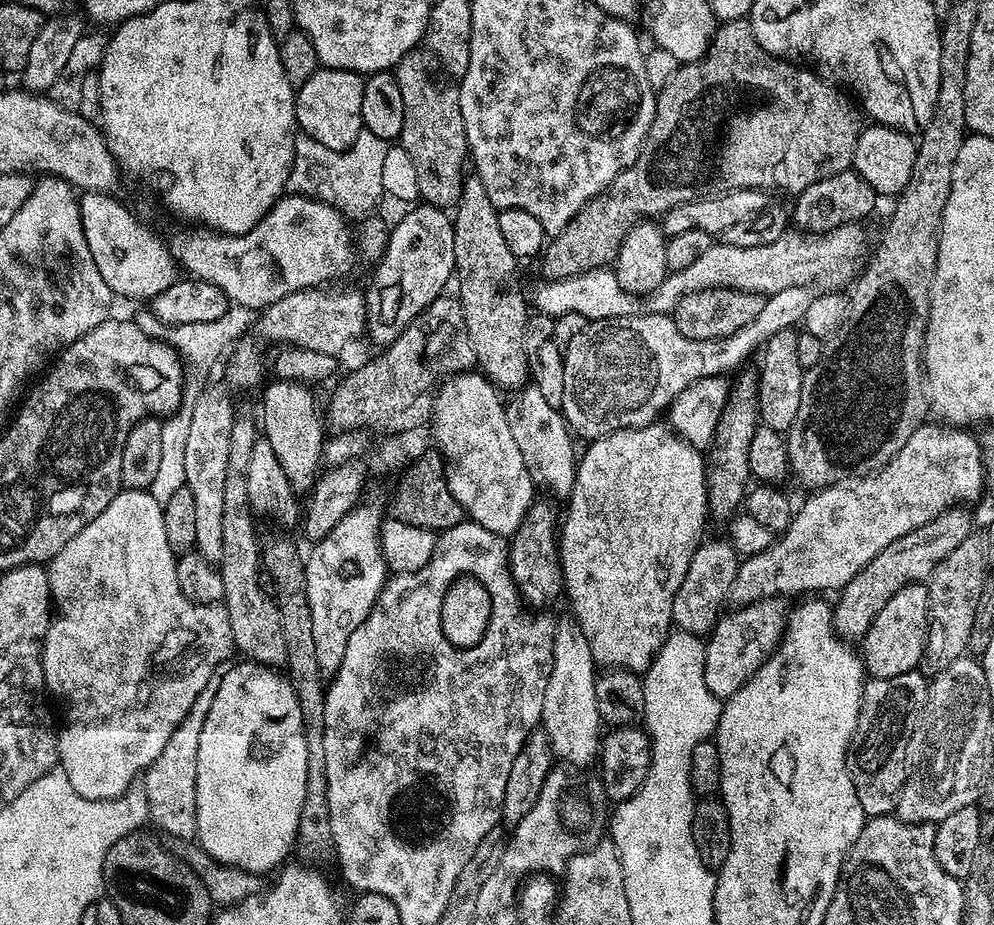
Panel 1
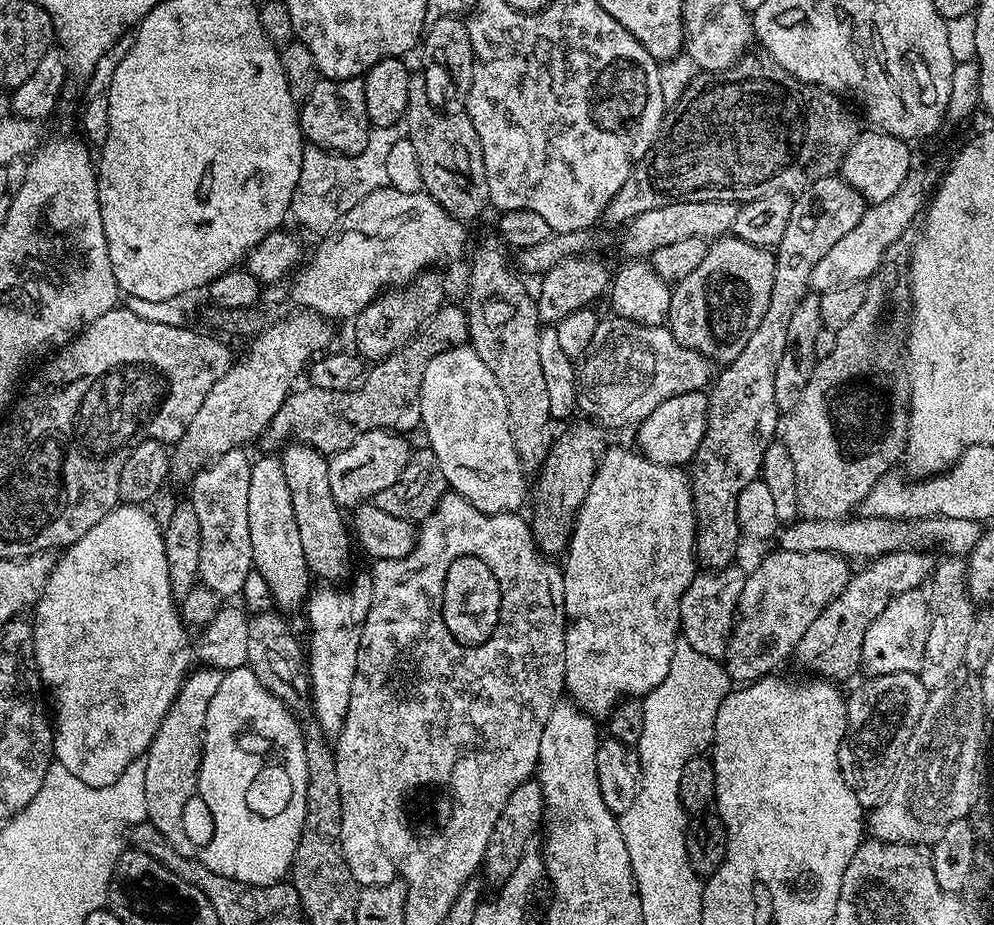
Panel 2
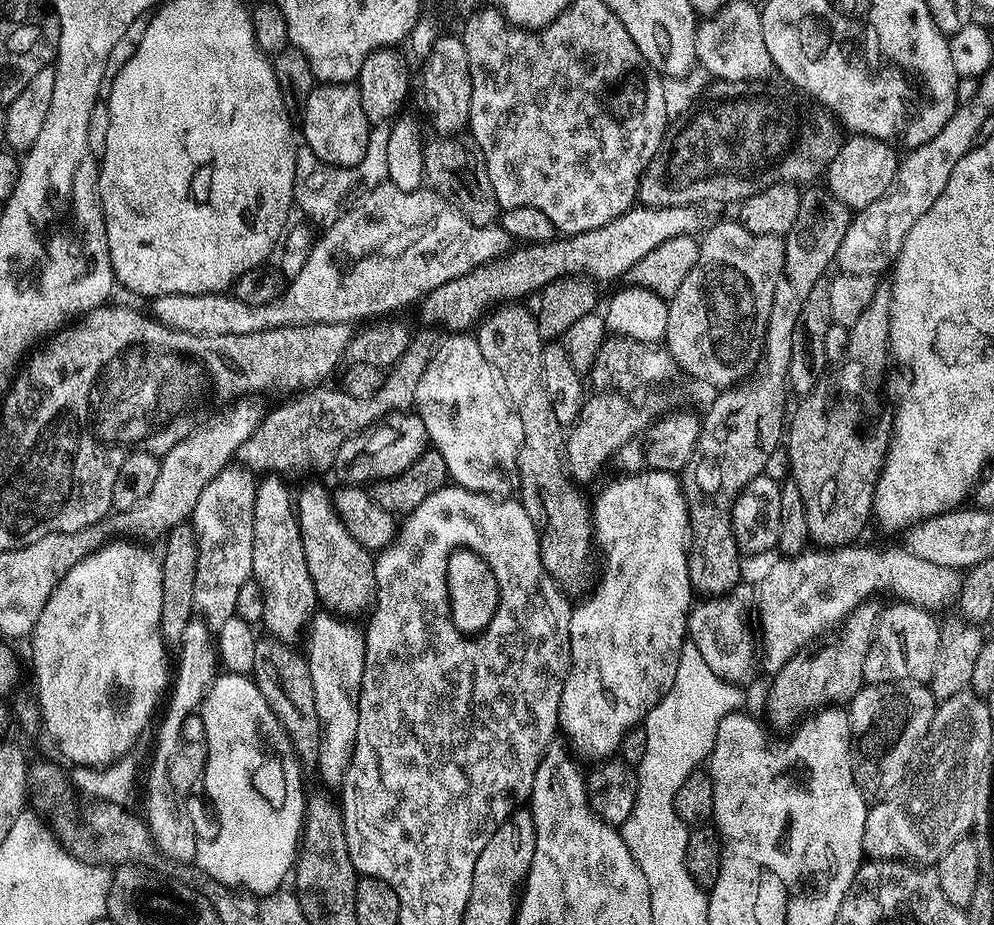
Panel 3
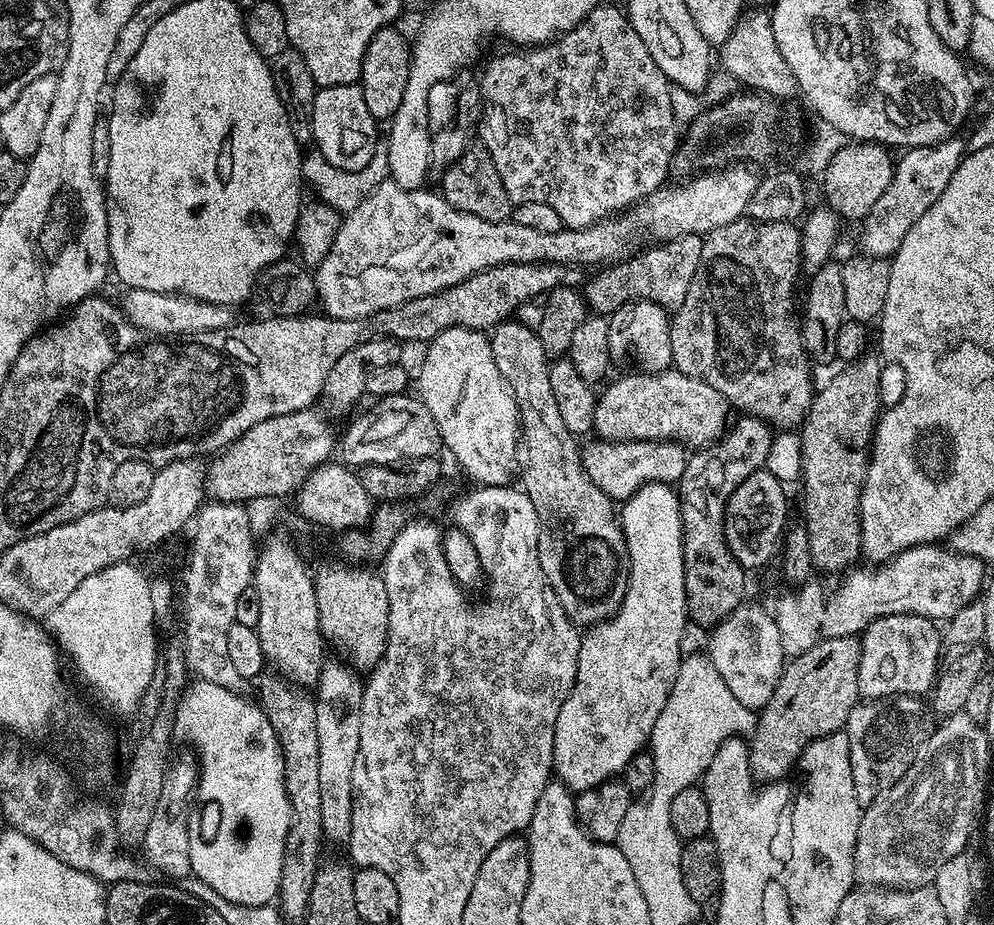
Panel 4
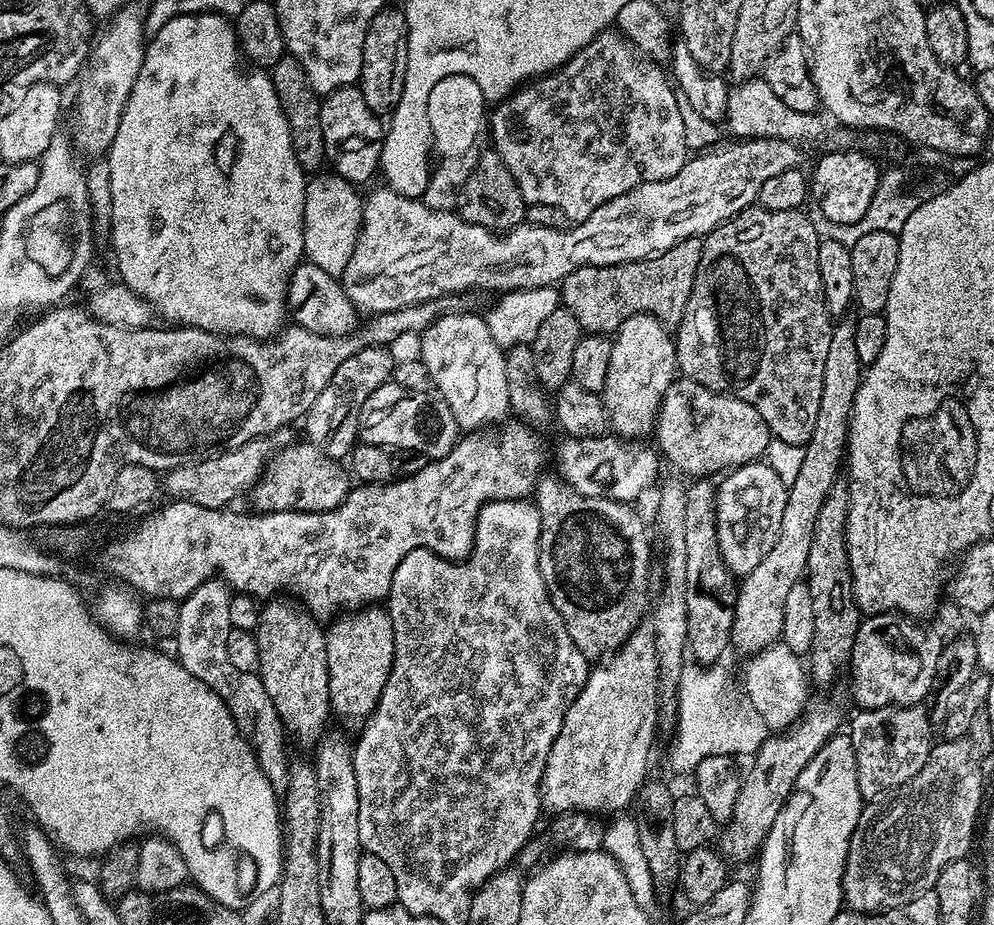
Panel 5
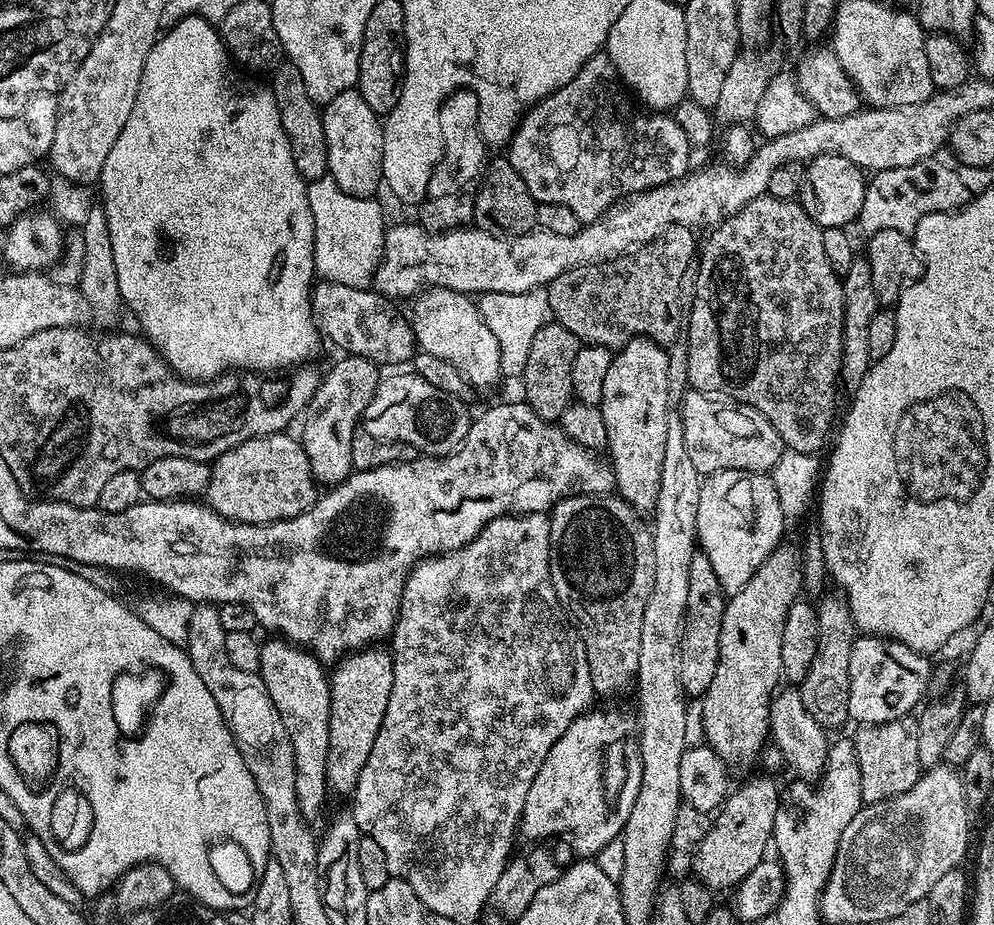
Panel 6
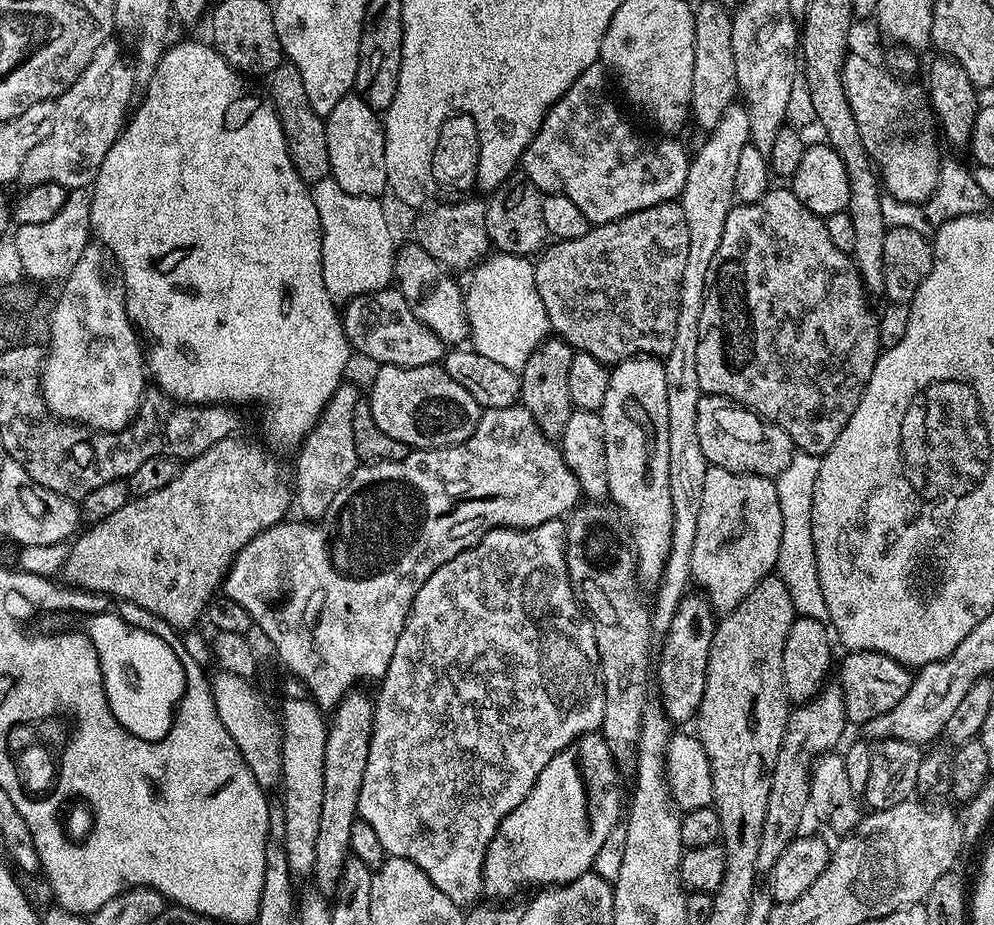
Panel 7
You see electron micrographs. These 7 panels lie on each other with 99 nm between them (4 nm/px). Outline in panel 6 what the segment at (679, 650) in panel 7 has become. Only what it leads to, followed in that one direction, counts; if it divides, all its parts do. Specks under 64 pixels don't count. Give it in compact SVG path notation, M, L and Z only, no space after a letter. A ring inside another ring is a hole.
M697 554L690 562L686 618L680 643L680 681L684 687L685 697L702 698L706 694L706 690L710 690L710 682L714 682L714 674L718 671L720 658L725 603L726 597L722 590L722 582L718 582L718 574L714 574L714 566L710 564L710 558Z

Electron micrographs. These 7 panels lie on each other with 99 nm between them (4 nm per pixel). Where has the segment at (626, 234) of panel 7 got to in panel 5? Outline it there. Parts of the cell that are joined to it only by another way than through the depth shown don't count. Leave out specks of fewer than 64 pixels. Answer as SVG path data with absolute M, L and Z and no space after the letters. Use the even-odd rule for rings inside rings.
M687 236L682 242L675 244L670 250L650 256L647 260L631 260L629 264L607 264L599 268L591 264L585 268L574 270L559 285L560 304L574 318L578 318L578 326L588 334L608 336L614 334L634 314L652 316L669 330L680 327L686 314L686 302L690 298L690 290L694 286L694 278L698 270L698 262L702 258L703 239L698 236Z

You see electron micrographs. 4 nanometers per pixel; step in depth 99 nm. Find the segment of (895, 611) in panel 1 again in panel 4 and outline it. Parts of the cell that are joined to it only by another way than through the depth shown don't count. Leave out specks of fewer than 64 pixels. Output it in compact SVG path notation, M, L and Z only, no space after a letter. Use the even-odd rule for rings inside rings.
M906 614L883 616L864 629L859 642L858 690L864 700L883 696L923 697L932 692L941 667L940 652L942 656L942 636L933 621Z

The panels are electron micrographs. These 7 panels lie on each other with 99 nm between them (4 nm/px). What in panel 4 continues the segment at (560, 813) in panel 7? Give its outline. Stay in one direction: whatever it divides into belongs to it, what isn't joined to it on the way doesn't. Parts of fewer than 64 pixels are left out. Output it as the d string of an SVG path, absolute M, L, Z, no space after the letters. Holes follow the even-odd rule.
M647 484L639 488L634 495L623 501L618 512L620 528L624 532L627 551L630 553L630 563L627 565L628 585L626 594L622 598L620 608L609 620L600 624L593 624L581 635L578 646L578 670L576 681L566 698L562 702L562 710L558 710L558 722L554 726L554 750L552 751L552 766L554 776L559 783L572 789L573 793L585 792L602 782L619 777L630 758L639 752L645 751L646 745L651 741L654 722L658 722L658 714L662 714L662 706L666 706L666 698L678 678L678 670L682 659L680 643L684 640L684 627L689 627L690 617L686 606L686 578L684 577L684 539L682 538L682 522L680 521L680 497L667 484Z

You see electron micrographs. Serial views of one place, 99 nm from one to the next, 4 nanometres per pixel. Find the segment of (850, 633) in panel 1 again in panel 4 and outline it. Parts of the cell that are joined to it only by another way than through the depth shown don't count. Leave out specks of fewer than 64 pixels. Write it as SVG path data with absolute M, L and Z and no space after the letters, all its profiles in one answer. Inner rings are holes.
M843 636L818 642L810 650L791 657L785 663L784 673L780 676L774 694L770 694L770 702L759 709L756 718L756 729L750 733L748 746L748 767L752 775L760 782L780 782L788 771L795 769L800 763L800 755L804 748L810 746L823 736L839 732L845 727L850 714L861 699L858 690L858 662L860 661L860 642L857 637Z

